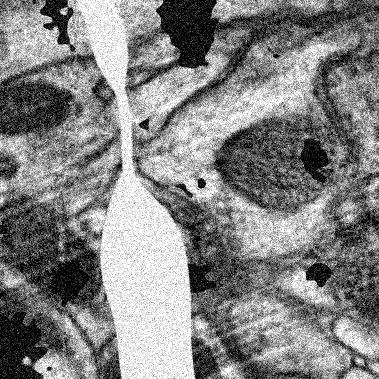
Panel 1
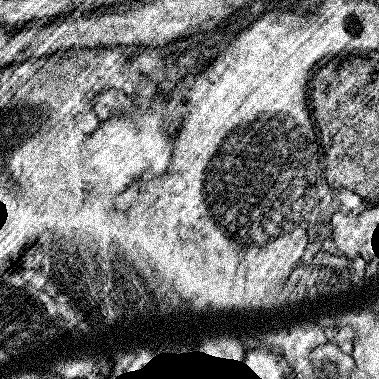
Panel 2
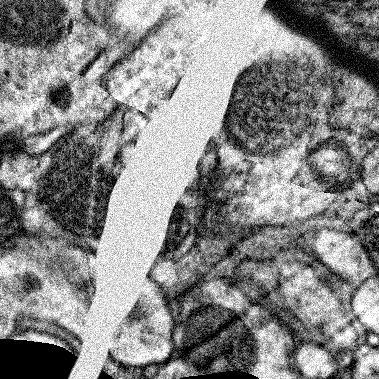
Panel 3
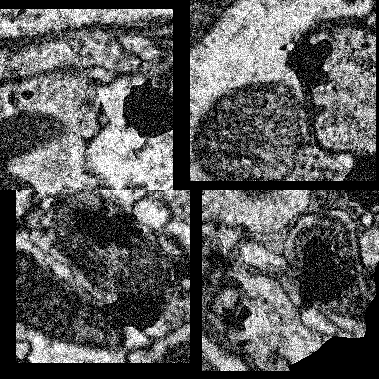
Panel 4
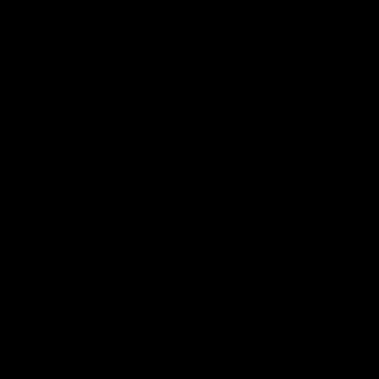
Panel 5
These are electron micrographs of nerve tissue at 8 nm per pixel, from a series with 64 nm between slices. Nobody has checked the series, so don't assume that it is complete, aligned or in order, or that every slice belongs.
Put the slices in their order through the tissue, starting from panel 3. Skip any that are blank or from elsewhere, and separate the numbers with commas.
3, 1, 4, 2

